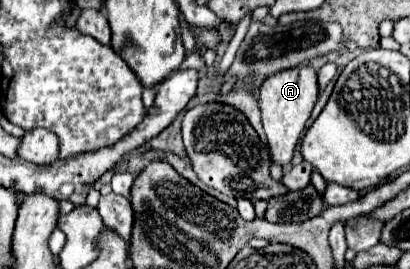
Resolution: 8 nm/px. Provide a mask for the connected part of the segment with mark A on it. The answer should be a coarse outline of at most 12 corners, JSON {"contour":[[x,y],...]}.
{"contour":[[312,66],[260,86],[272,162],[288,166],[318,100]]}

